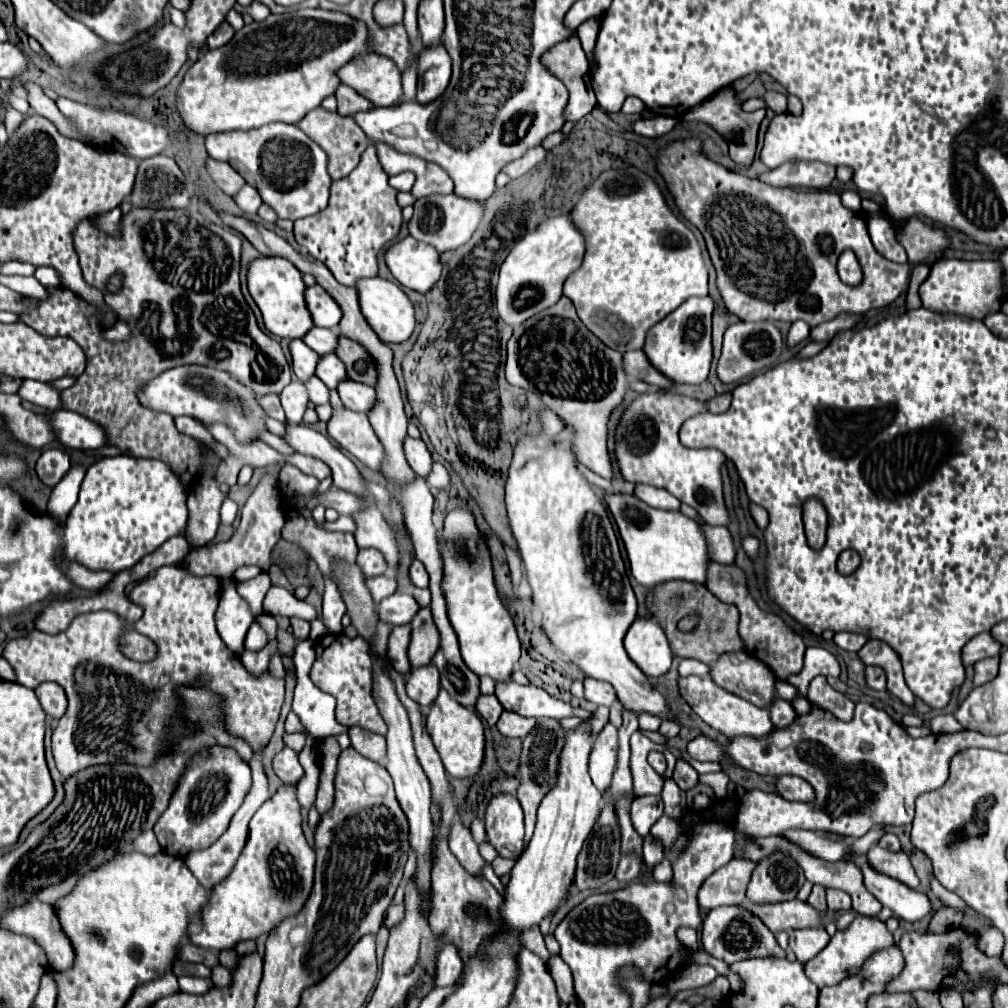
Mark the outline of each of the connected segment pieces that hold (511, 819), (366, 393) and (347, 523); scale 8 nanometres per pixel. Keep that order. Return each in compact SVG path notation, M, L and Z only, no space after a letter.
M496 794L484 814L488 842L496 848L498 856L516 860L524 844L524 814L516 796Z
M344 380L342 384L338 384L338 396L346 408L356 412L366 412L366 414L376 402L374 388L368 384L358 384L354 380Z
M340 516L336 522L324 522L326 530L344 530L354 532L354 520L350 516Z

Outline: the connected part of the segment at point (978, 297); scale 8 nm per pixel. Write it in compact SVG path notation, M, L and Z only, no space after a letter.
M952 258L952 260L940 260L932 266L928 278L920 284L920 294L922 294L922 306L932 310L932 312L942 312L942 314L960 314L960 316L970 316L974 320L984 320L992 312L1000 312L1002 306L1002 268L998 268L998 260L966 260Z

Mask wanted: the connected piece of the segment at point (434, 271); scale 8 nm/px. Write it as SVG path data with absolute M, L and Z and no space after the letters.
M412 236L392 244L384 252L384 260L402 286L422 294L438 282L442 272L440 254L430 244L422 244Z

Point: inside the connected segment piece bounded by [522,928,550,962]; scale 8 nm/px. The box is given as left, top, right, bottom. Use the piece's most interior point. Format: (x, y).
(533, 940)

